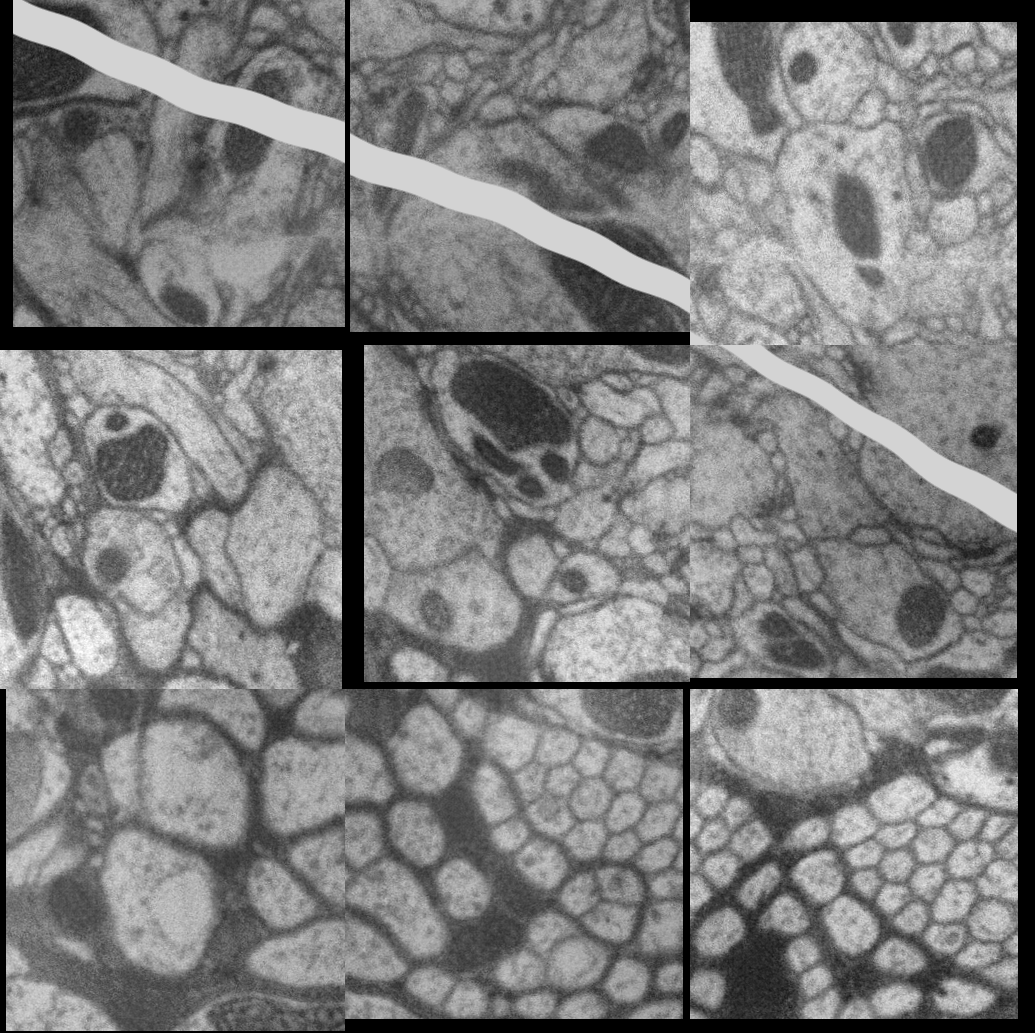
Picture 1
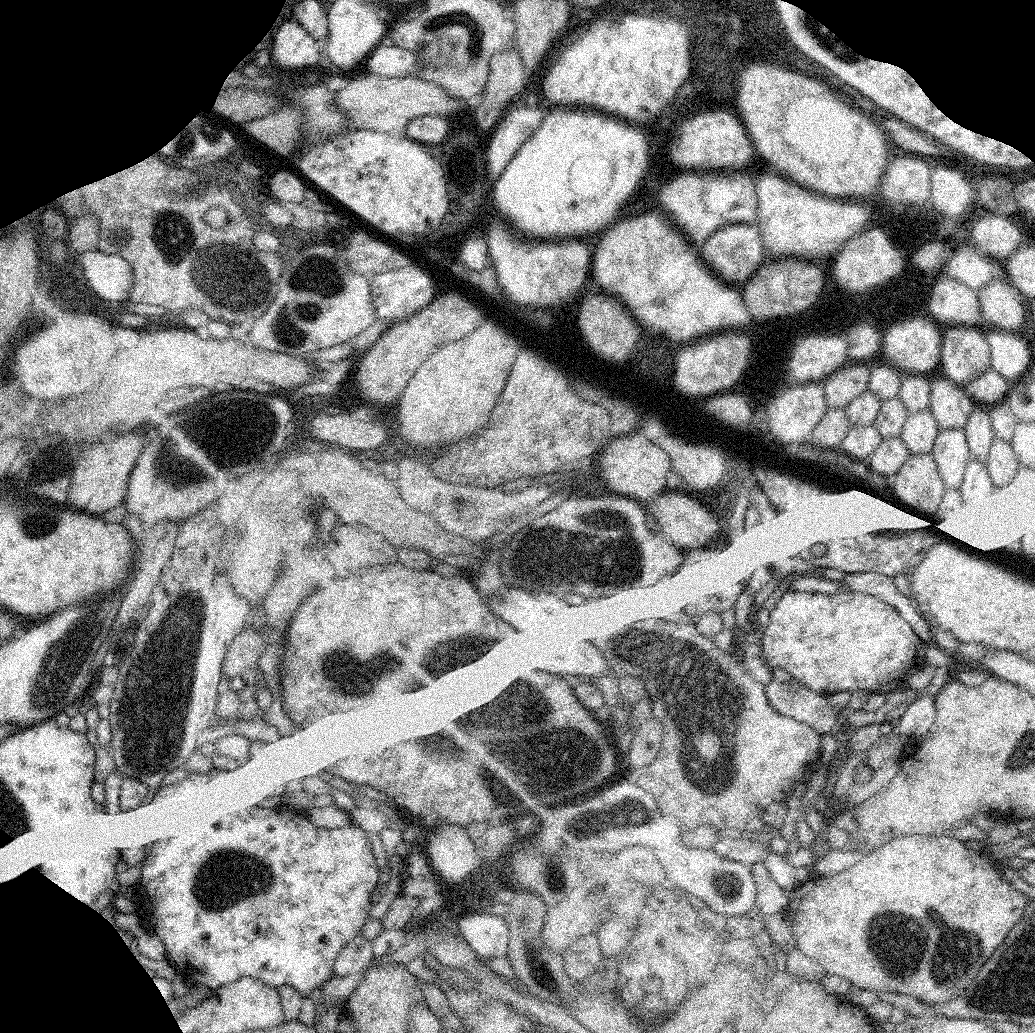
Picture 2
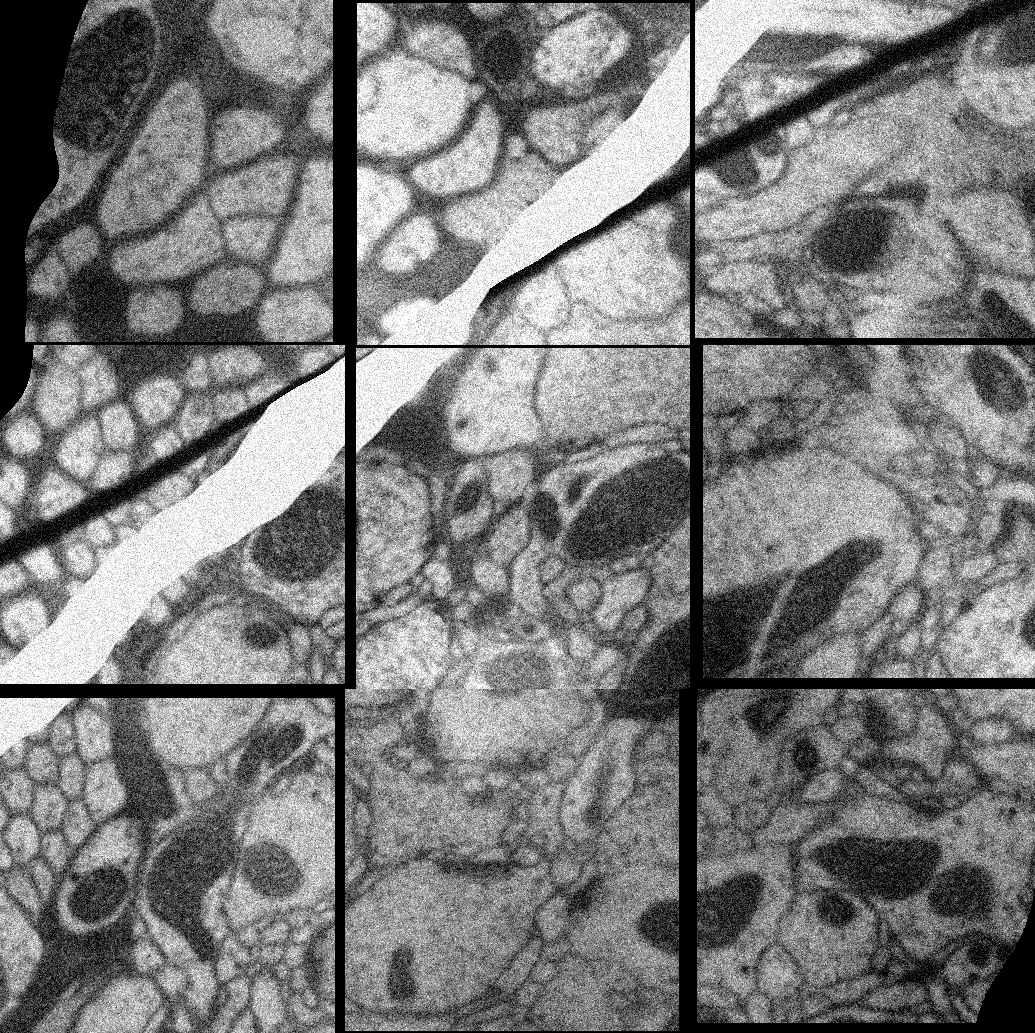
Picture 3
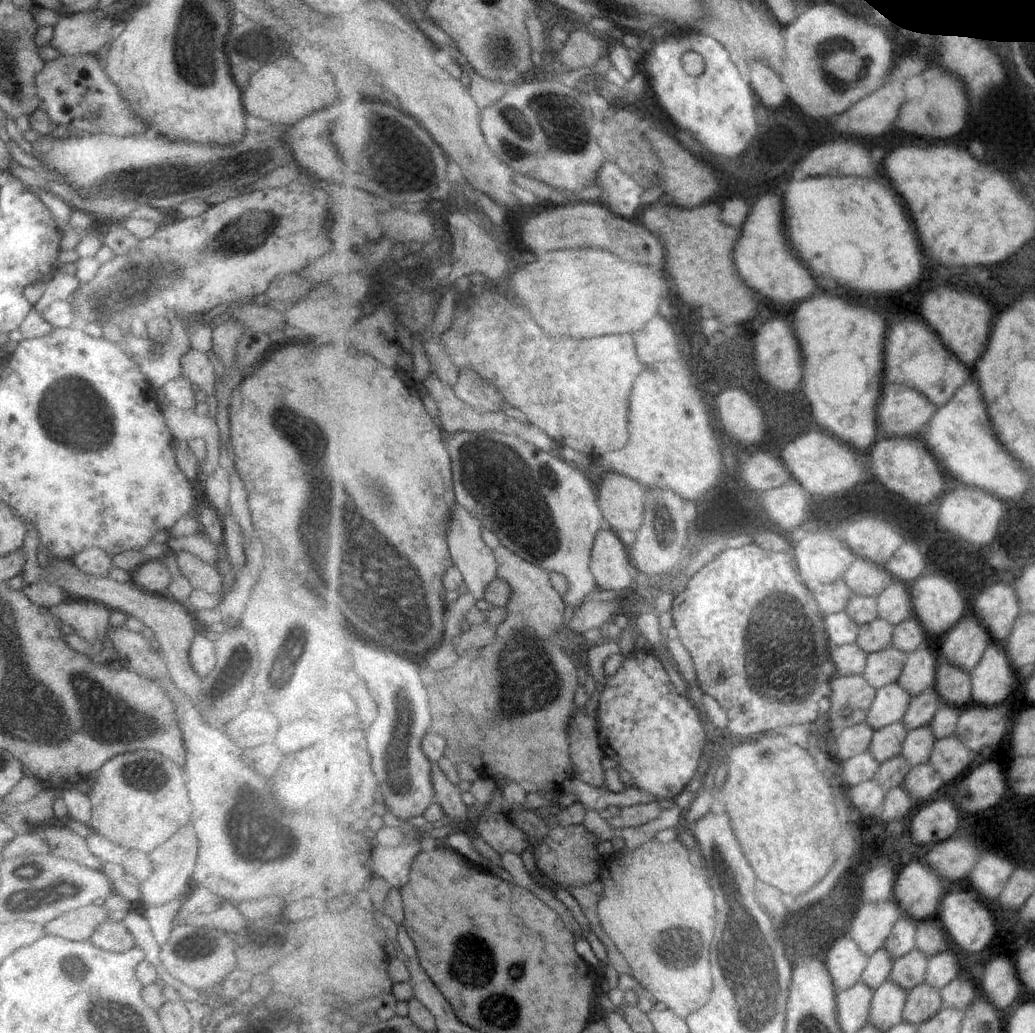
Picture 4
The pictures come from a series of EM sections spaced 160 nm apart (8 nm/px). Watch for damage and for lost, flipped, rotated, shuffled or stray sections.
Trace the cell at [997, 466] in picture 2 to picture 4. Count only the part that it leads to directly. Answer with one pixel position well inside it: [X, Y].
[920, 743]

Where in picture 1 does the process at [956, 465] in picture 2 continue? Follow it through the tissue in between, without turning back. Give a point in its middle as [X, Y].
[659, 822]

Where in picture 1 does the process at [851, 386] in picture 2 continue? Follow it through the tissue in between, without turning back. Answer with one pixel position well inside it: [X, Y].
[529, 784]

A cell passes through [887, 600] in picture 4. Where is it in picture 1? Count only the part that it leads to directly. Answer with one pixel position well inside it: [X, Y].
[551, 819]

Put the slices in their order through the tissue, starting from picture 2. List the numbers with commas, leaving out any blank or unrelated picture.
2, 4, 3, 1

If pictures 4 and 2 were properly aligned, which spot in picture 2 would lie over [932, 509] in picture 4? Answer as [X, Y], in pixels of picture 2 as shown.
[834, 276]

